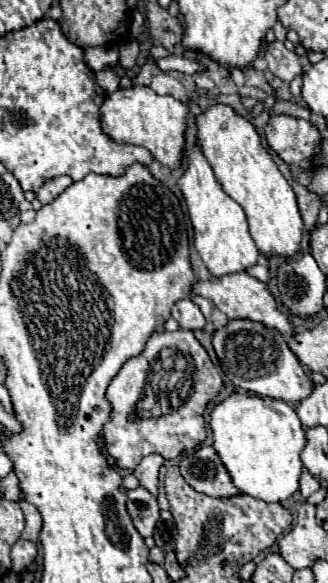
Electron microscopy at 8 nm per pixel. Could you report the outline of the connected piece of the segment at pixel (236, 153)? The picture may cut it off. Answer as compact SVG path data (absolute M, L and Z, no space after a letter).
M217 104L197 118L197 128L201 152L213 168L217 182L243 208L259 254L265 258L291 258L297 254L303 238L303 220L297 208L297 200L277 164L261 146L261 138L255 126L235 114L233 108Z

